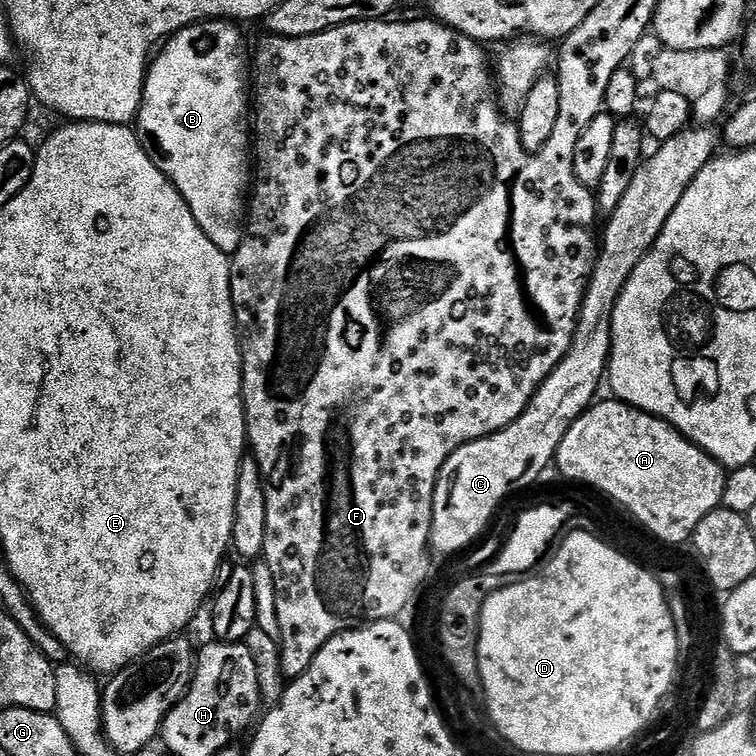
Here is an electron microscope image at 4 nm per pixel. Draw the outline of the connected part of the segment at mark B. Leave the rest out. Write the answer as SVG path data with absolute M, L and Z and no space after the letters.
M201 20L200 23L191 24L189 28L184 28L171 37L155 53L155 56L157 55L156 61L154 61L154 56L151 63L147 65L142 102L134 121L134 131L139 136L140 143L144 145L144 148L150 154L150 158L158 166L158 170L162 170L162 174L166 174L168 181L180 191L182 198L190 206L198 226L206 234L206 238L210 238L210 242L214 242L214 246L218 246L218 250L229 254L235 254L244 241L246 235L246 201L250 196L250 68L249 65L248 68L244 65L244 40L240 37L240 32L236 28L239 27L227 20Z

